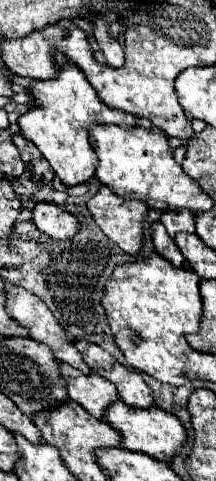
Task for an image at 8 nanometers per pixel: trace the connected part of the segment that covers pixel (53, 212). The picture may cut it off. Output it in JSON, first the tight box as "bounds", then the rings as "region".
{"bounds":[33,202,79,240],"region":[[[39,202],[33,208],[33,222],[41,232],[57,240],[75,236],[77,226],[79,226],[75,216],[71,216],[69,212],[65,212],[53,202]]]}

